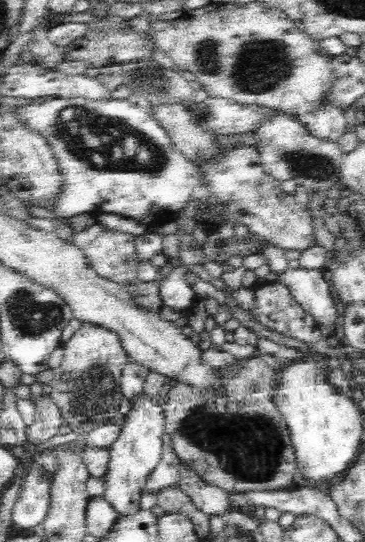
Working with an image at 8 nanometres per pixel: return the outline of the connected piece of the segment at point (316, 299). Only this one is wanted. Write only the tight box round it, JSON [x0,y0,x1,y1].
[276,267,337,338]

